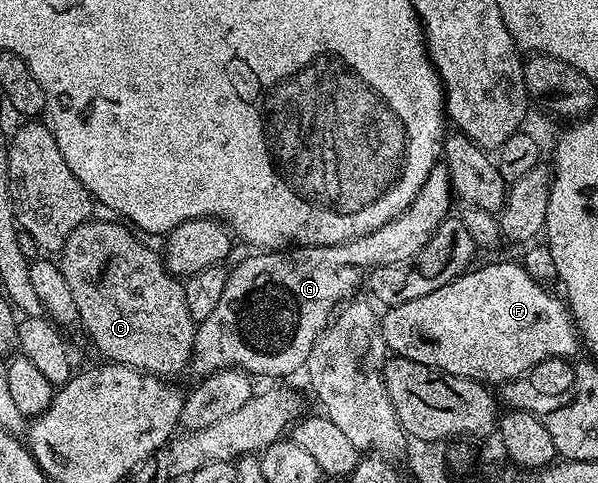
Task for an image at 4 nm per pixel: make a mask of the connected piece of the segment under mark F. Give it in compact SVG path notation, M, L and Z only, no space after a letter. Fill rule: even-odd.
M516 261L479 266L460 274L443 288L435 288L435 292L427 292L427 296L419 296L419 300L388 307L379 318L386 347L396 357L482 384L514 382L516 378L526 377L549 358L569 360L574 357L577 346L579 350L575 319L568 305L558 295L557 299L548 290L548 285L537 282Z

